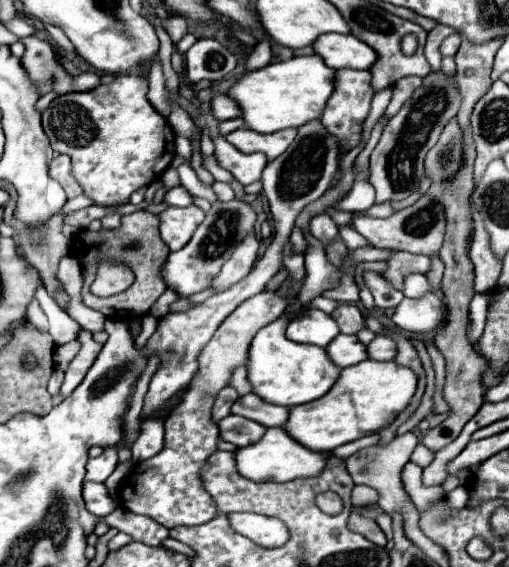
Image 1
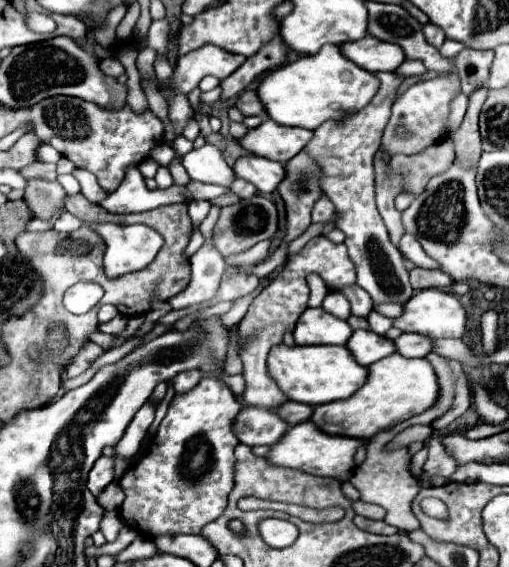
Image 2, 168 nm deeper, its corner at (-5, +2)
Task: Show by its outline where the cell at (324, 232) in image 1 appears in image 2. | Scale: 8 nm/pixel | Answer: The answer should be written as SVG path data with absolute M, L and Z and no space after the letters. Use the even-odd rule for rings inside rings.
M323 196L321 200L317 200L317 204L313 206L313 212L311 212L311 222L313 224L327 224L331 220L335 212L335 206L331 204L331 200L327 200L327 196Z

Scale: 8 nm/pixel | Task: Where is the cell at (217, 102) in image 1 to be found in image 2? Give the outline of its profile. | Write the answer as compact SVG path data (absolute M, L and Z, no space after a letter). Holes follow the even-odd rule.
M245 90L237 96L235 106L241 110L243 116L263 116L263 106L259 104L259 98L255 96L255 90Z

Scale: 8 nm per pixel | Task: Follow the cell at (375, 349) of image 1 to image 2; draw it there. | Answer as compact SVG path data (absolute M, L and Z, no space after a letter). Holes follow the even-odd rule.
M401 334L395 340L397 352L405 358L423 358L425 354L431 352L431 344L433 344L433 338L419 336L419 334Z

